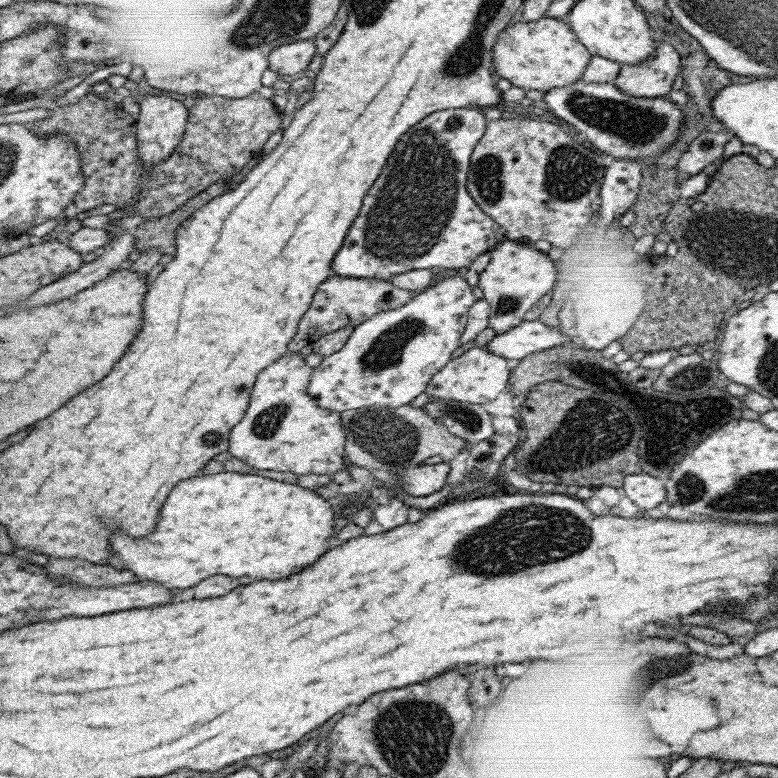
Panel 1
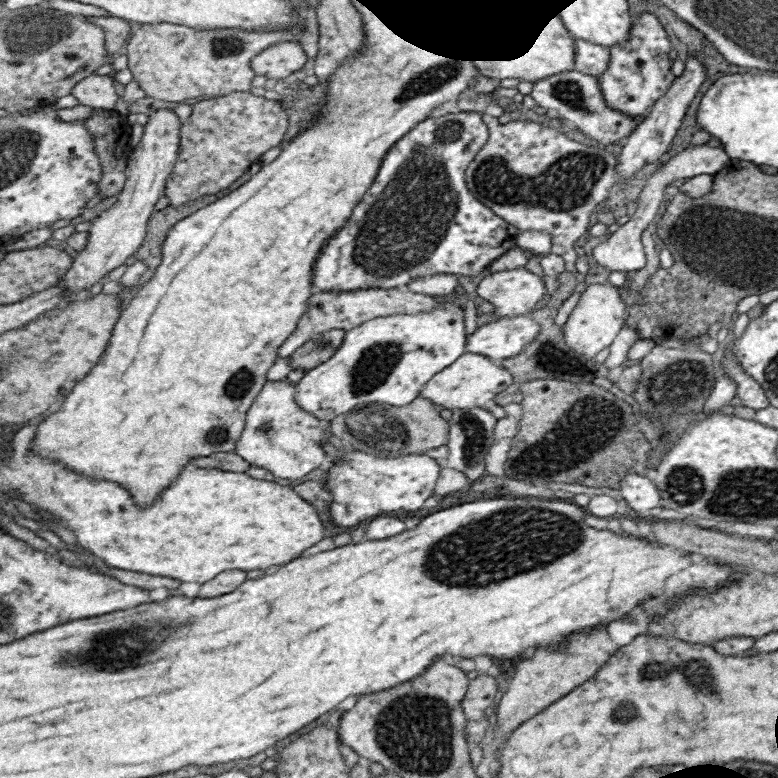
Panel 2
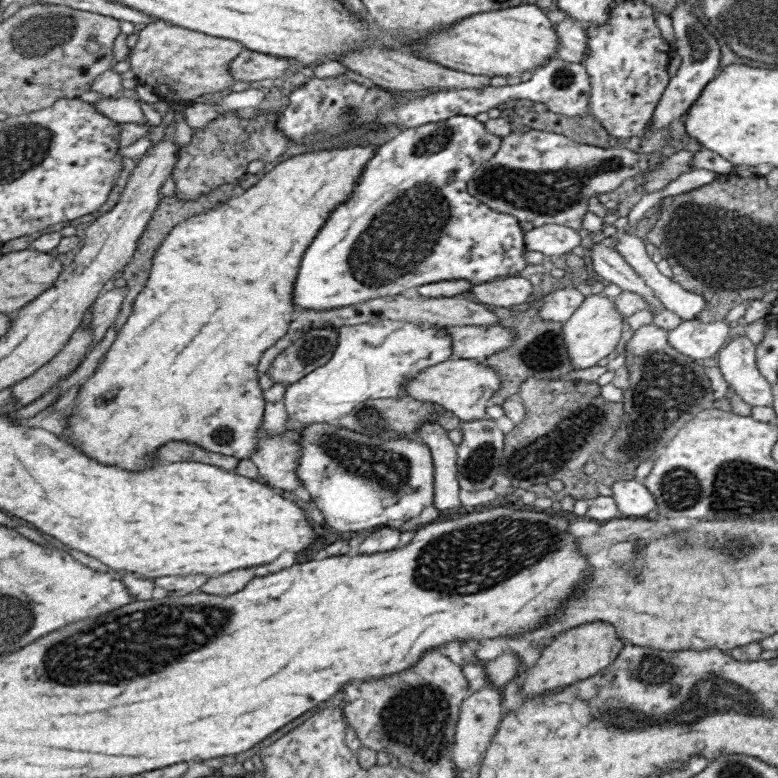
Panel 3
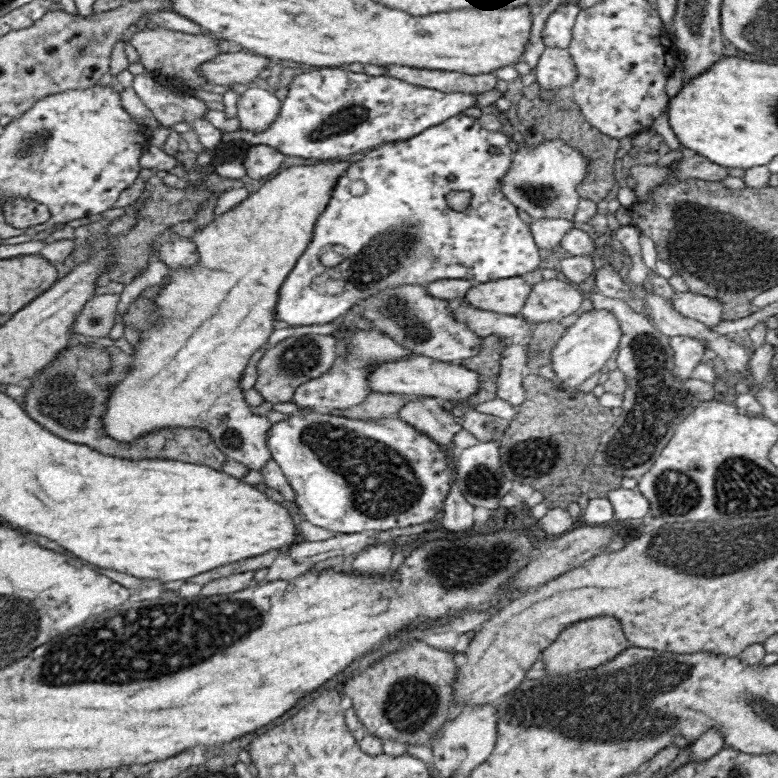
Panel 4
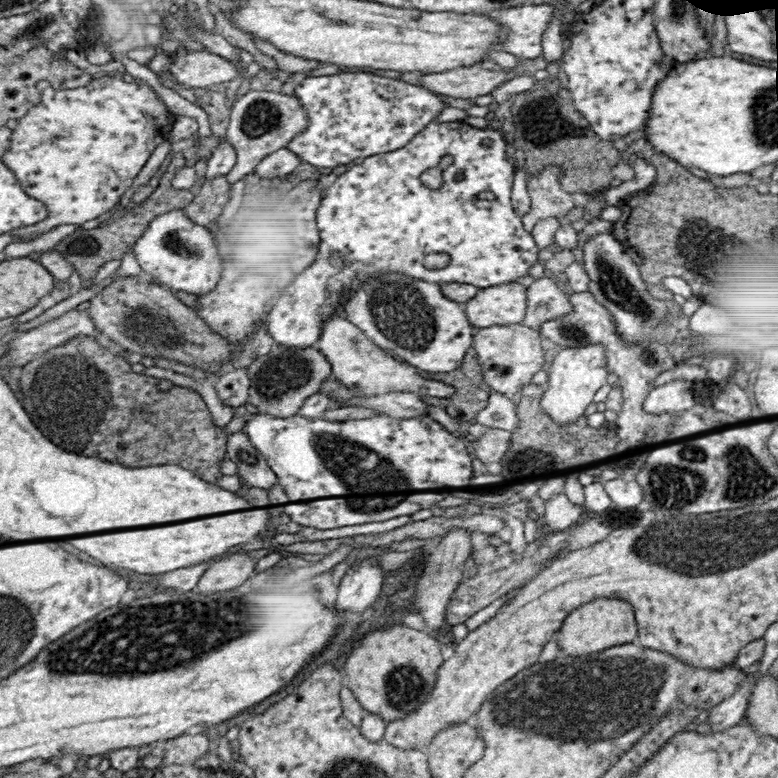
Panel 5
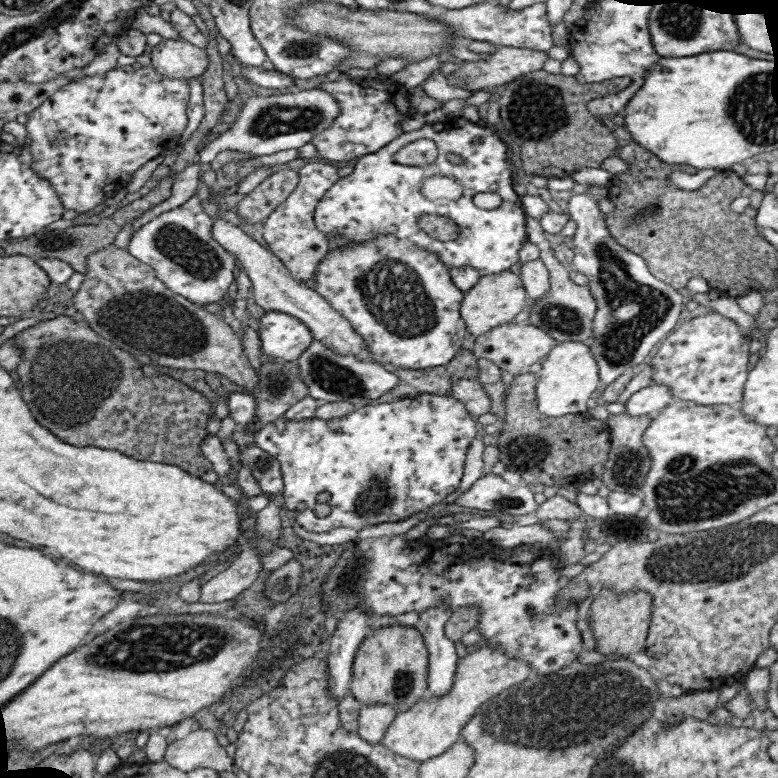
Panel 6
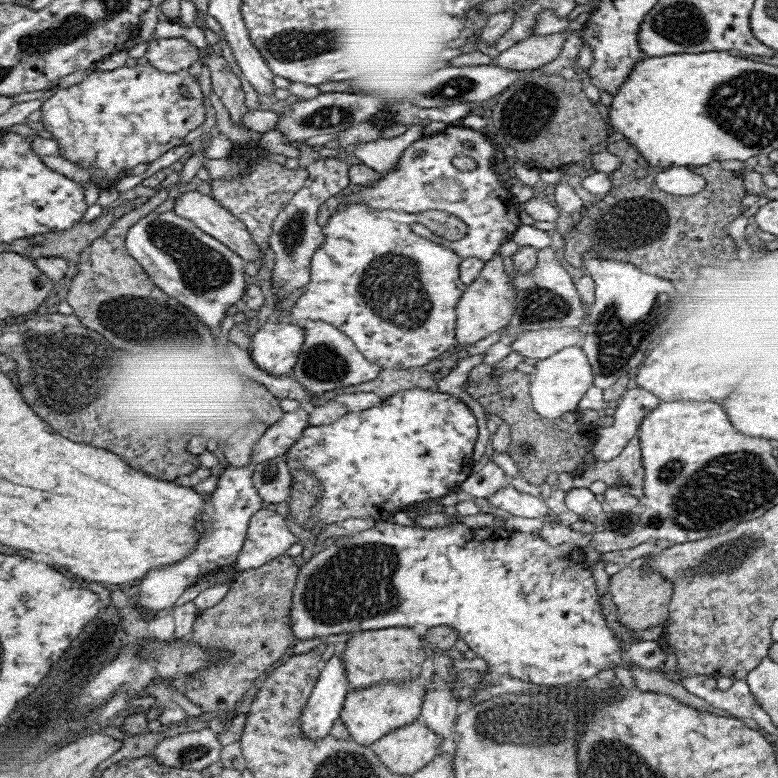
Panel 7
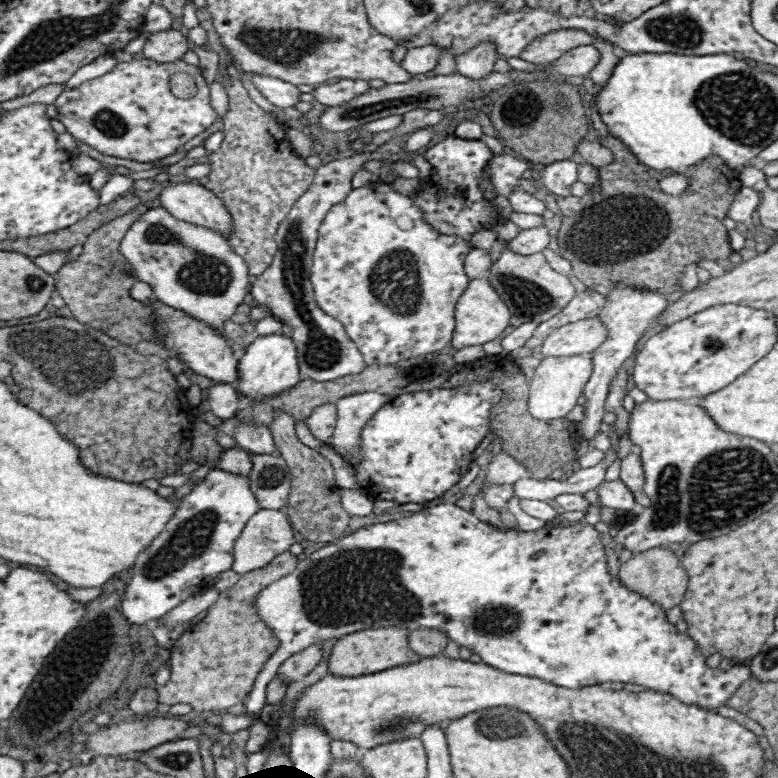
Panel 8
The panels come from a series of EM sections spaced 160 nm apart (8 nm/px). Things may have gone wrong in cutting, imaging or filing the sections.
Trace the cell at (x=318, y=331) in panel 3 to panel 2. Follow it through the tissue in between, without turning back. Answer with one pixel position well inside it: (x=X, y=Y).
(x=316, y=351)

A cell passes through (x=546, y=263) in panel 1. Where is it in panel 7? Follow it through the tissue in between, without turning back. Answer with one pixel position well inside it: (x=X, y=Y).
(x=484, y=309)

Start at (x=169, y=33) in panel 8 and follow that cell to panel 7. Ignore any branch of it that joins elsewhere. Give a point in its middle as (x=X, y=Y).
(x=172, y=55)

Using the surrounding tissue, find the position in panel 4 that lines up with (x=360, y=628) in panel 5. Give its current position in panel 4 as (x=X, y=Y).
(x=362, y=636)

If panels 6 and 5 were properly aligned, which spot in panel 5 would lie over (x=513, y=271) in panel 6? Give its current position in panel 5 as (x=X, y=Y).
(x=515, y=279)

